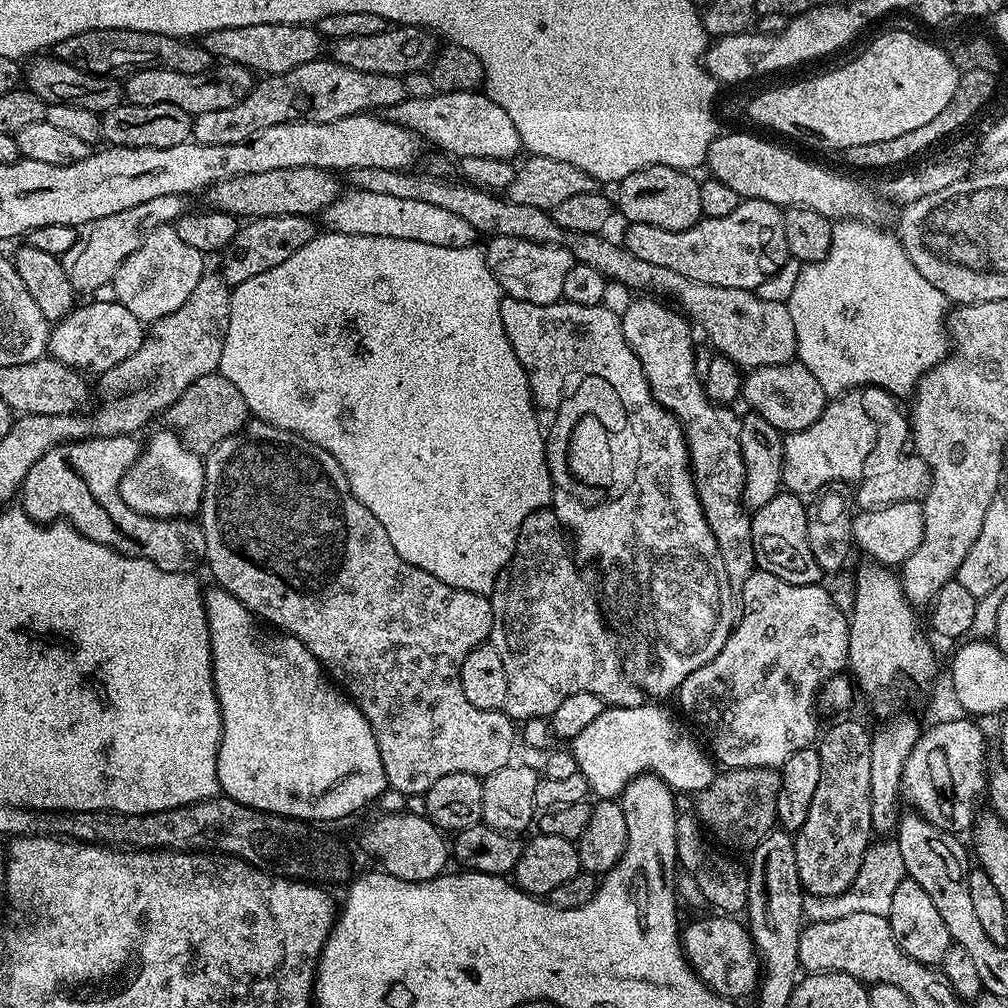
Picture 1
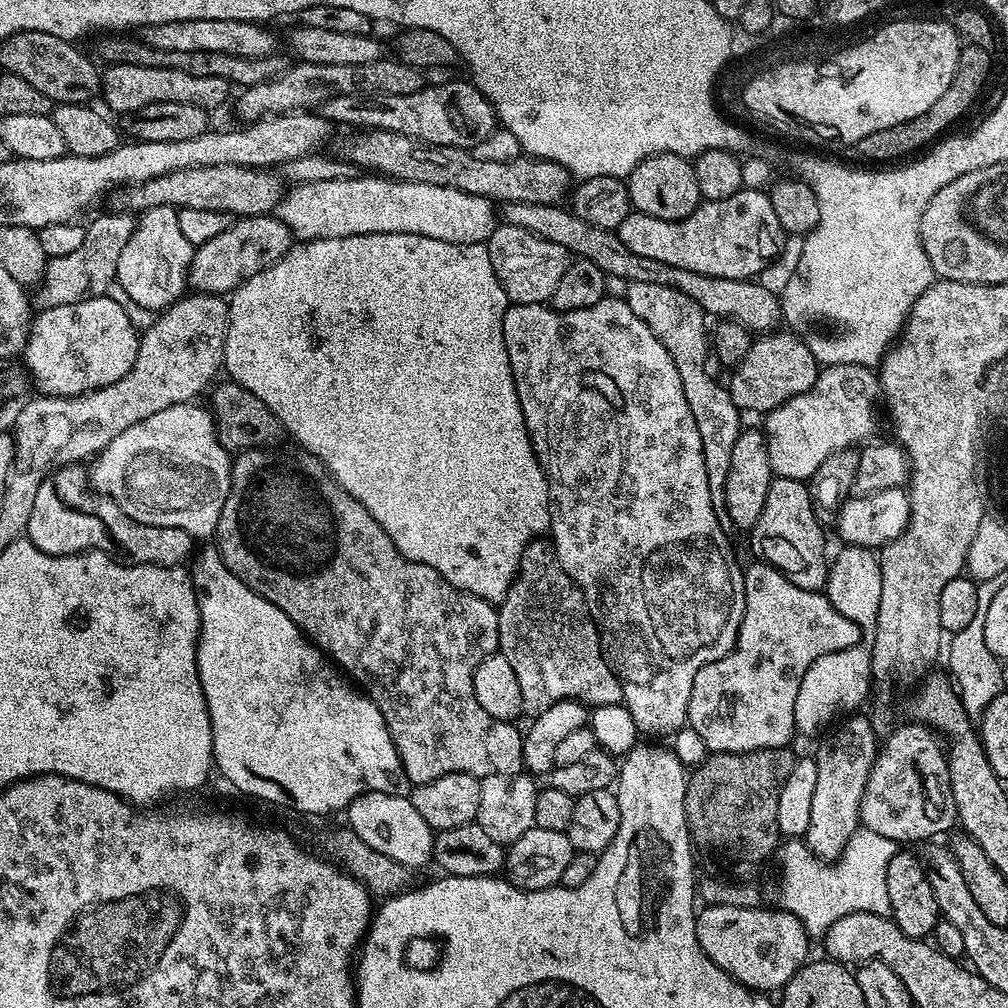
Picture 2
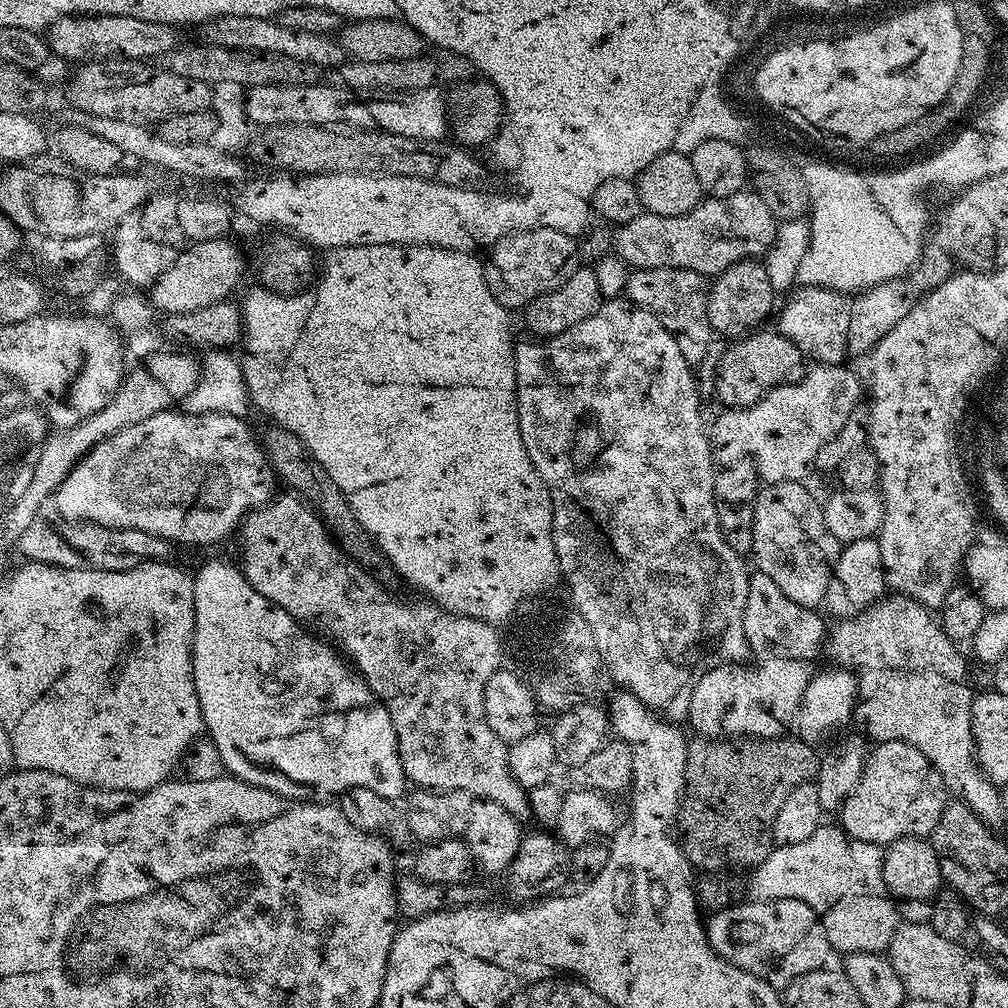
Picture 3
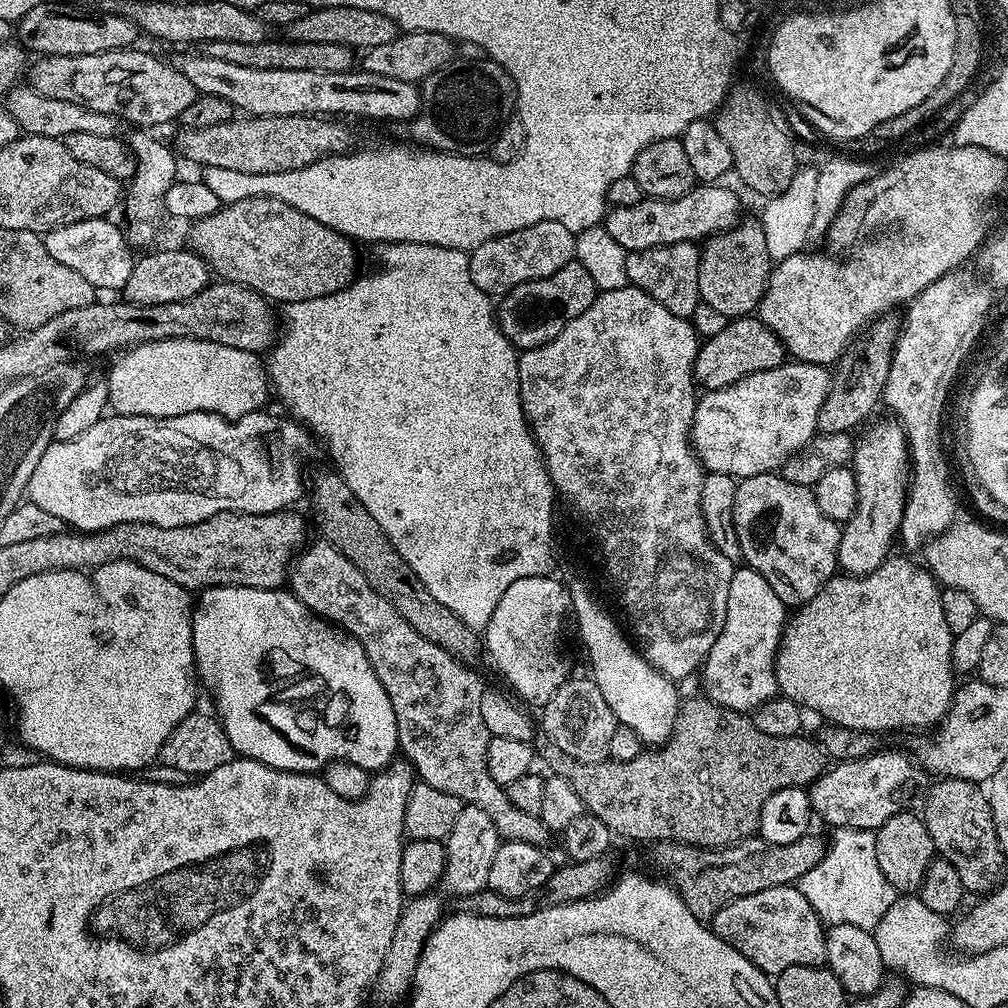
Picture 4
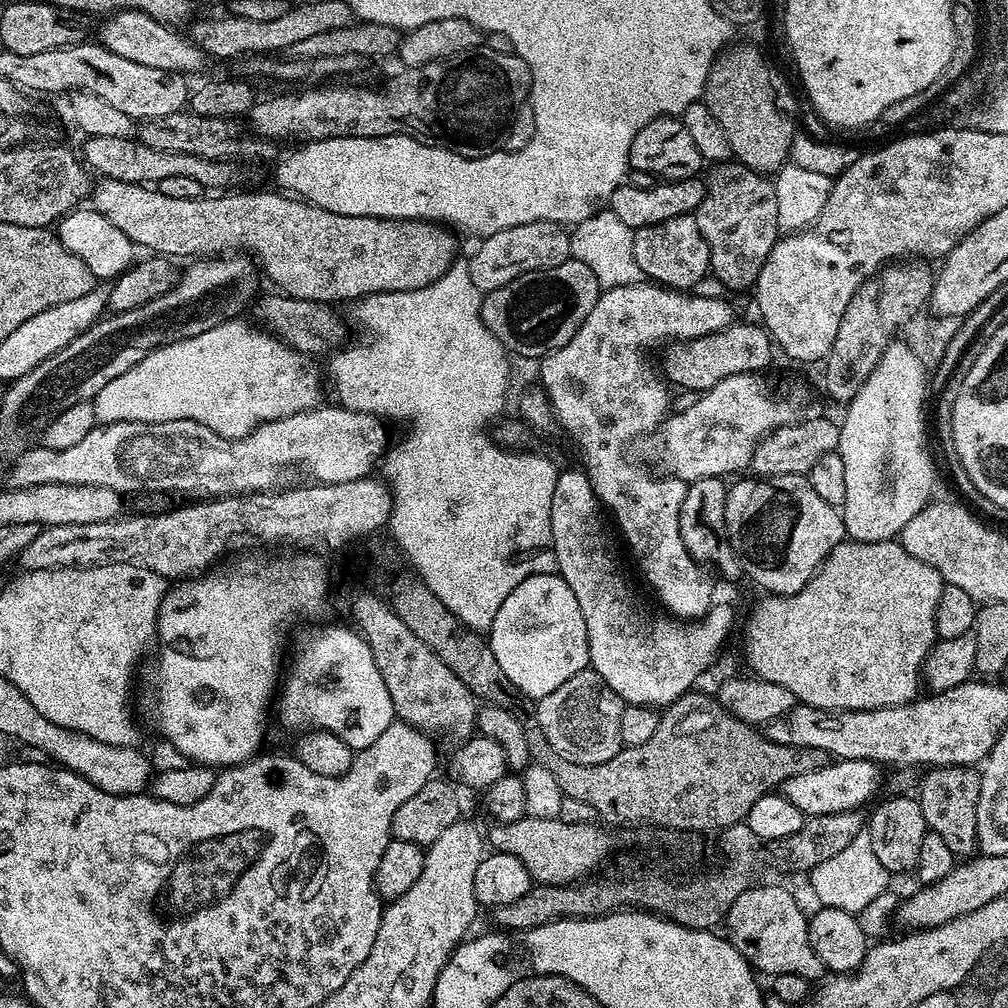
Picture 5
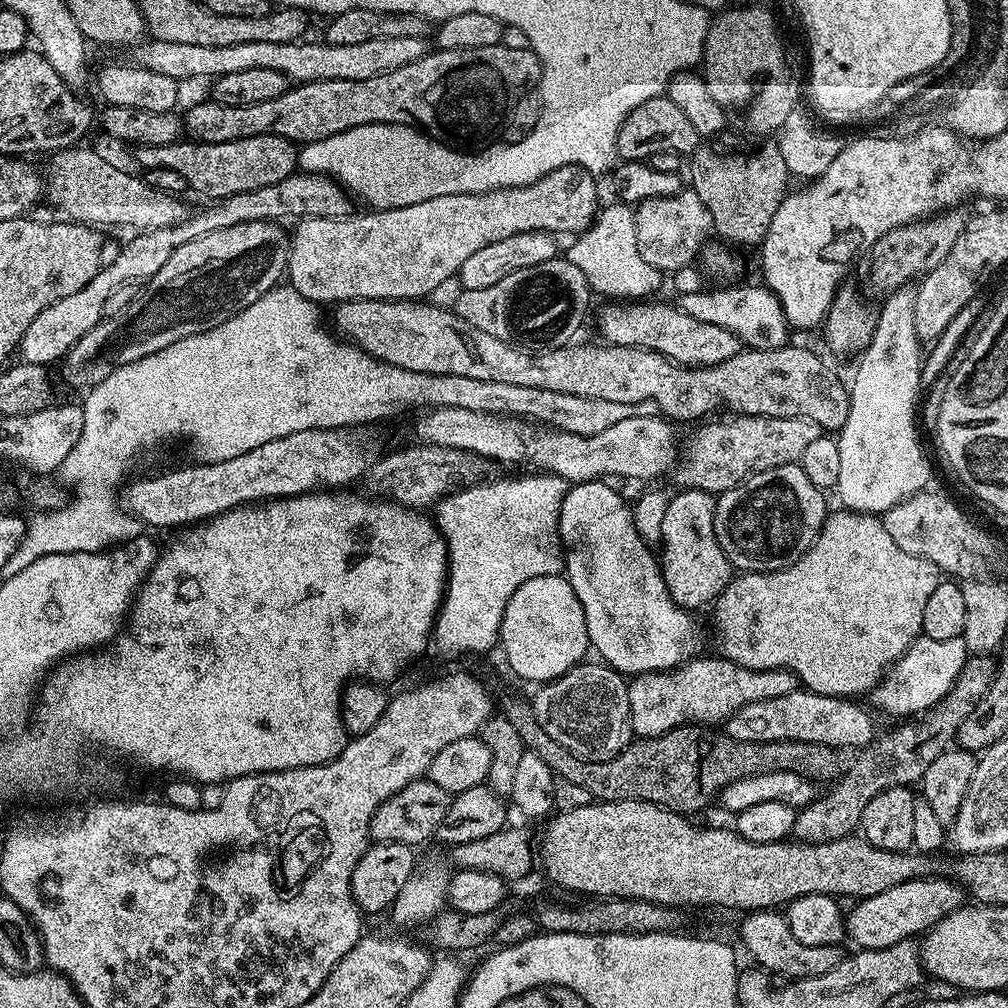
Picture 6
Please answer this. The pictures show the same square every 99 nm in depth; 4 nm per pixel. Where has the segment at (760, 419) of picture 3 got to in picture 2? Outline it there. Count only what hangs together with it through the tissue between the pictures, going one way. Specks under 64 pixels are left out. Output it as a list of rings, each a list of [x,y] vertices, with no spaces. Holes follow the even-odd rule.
[[[830,364],[827,365],[817,375],[814,386],[810,390],[806,390],[802,394],[792,396],[785,404],[779,404],[774,411],[767,413],[763,417],[762,431],[764,437],[768,440],[768,453],[770,454],[770,466],[776,476],[782,478],[794,478],[795,480],[802,480],[805,482],[811,481],[812,475],[818,470],[818,466],[822,466],[822,462],[826,462],[826,458],[830,458],[835,452],[842,452],[851,449],[853,446],[859,445],[861,442],[869,439],[868,431],[872,428],[872,399],[877,399],[878,396],[878,376],[873,369],[863,368],[861,364]]]

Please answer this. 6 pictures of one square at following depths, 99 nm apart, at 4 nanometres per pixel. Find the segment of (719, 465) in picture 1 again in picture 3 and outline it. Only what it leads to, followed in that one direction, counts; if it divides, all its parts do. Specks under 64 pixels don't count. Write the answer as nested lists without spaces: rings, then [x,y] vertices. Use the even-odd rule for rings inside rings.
[[[638,268],[627,273],[624,286],[627,299],[639,308],[644,308],[654,315],[666,326],[666,330],[674,333],[678,342],[678,350],[682,350],[682,358],[693,366],[699,366],[708,356],[708,343],[714,339],[714,333],[708,321],[708,297],[706,295],[706,280],[700,273],[689,268]]]

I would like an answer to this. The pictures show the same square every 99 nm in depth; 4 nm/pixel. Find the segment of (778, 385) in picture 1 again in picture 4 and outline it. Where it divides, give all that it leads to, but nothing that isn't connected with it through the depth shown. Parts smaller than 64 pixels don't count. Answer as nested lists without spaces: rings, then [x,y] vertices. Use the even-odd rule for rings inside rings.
[[[755,315],[741,316],[725,324],[728,325],[701,343],[700,352],[696,355],[694,376],[698,384],[700,380],[701,389],[729,388],[750,374],[785,363],[784,343]]]

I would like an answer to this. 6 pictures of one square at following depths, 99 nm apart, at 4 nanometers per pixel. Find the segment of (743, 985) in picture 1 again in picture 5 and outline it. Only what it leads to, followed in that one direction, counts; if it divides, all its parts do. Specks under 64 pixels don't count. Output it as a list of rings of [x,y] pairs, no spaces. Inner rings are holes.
[[[768,884],[762,885],[761,888],[756,887],[745,887],[744,892],[738,894],[738,898],[730,906],[726,917],[726,925],[728,924],[727,939],[731,940],[732,945],[744,955],[744,959],[752,965],[757,973],[763,974],[765,972],[765,977],[794,974],[801,976],[806,982],[812,982],[816,979],[819,981],[825,975],[826,969],[818,958],[818,954],[814,954],[814,950],[810,946],[810,938],[808,937],[809,917],[803,916],[800,912],[792,912],[792,896],[790,893],[783,892],[780,888],[771,888]]]

